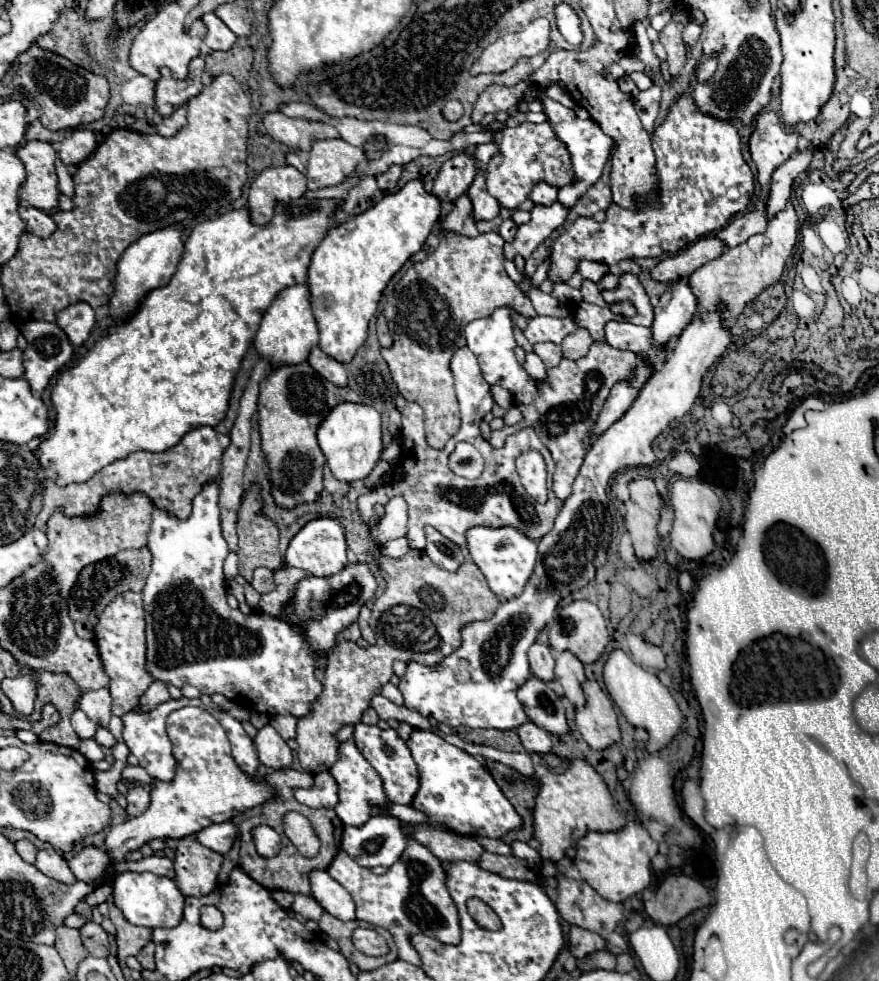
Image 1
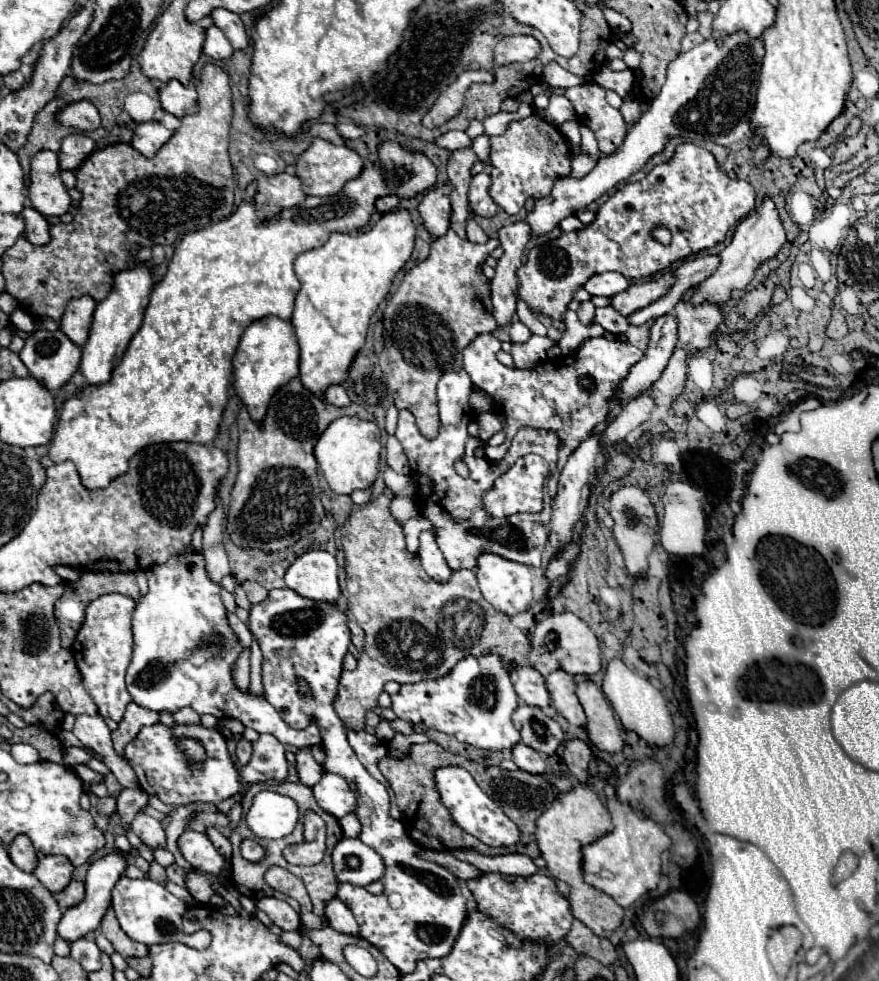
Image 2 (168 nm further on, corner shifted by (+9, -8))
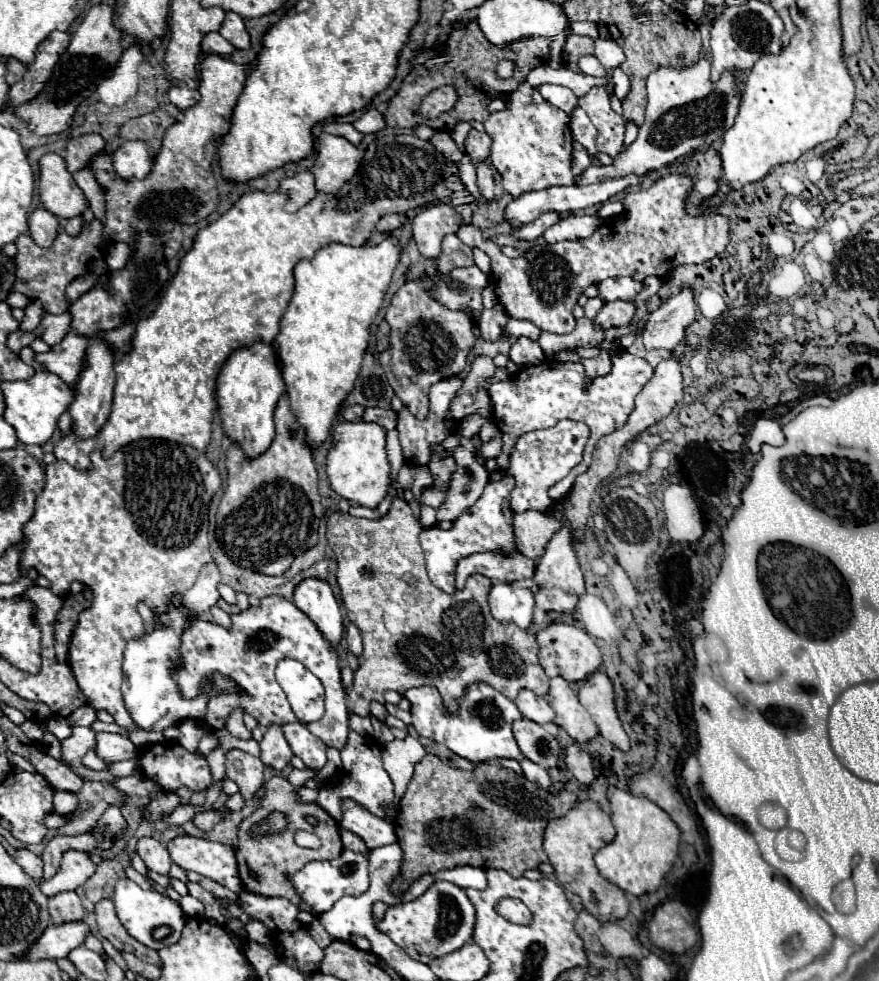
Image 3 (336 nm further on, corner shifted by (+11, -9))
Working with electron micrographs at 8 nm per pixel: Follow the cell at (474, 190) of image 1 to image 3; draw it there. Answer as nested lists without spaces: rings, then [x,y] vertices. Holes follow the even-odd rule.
[[[487,162],[477,164],[477,188],[481,192],[481,196],[485,196],[487,200],[497,200],[497,184],[493,180],[493,172],[489,170]]]

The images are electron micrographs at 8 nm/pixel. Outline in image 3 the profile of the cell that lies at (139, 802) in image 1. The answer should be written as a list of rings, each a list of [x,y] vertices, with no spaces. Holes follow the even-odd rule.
[[[143,836],[137,842],[137,852],[143,858],[143,862],[147,864],[147,868],[159,872],[159,874],[167,874],[169,866],[171,866],[171,858],[167,852],[167,846],[153,838],[153,836]]]

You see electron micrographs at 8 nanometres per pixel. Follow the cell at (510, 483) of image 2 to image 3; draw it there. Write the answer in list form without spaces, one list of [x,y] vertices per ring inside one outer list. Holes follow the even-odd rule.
[[[503,476],[497,482],[489,482],[481,498],[453,522],[451,530],[441,530],[437,526],[423,528],[419,540],[425,554],[429,580],[437,588],[441,588],[447,594],[455,592],[455,564],[463,556],[487,550],[503,550],[503,552],[513,550],[513,512],[509,508],[509,496],[513,486],[515,480],[511,476]]]

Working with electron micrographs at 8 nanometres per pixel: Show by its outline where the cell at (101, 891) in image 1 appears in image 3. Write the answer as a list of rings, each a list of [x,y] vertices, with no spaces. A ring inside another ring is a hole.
[[[85,920],[65,922],[65,924],[51,924],[37,944],[29,948],[27,960],[43,960],[43,958],[65,958],[73,948],[81,946],[89,936],[91,928]]]

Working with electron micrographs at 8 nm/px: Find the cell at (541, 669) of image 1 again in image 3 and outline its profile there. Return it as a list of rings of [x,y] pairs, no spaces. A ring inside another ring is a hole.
[[[521,690],[519,696],[515,698],[515,704],[517,704],[519,712],[521,712],[525,718],[529,718],[529,720],[533,720],[533,722],[537,722],[537,724],[553,722],[553,718],[555,718],[555,714],[553,714],[553,710],[549,708],[547,700],[545,700],[543,696],[533,694],[531,690]]]

